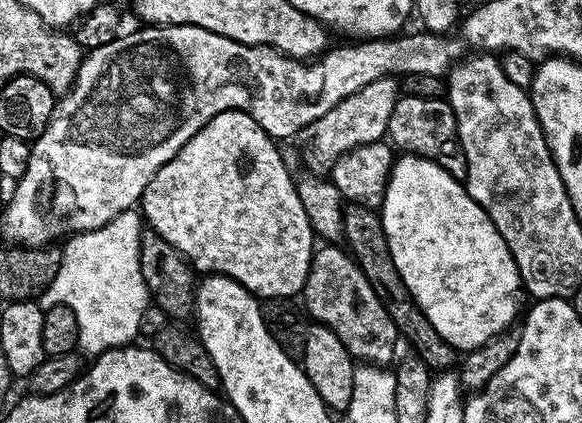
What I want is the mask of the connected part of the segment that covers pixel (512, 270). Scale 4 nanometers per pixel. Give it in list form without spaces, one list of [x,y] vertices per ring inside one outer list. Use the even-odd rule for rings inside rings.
[[[409,153],[395,158],[380,214],[392,261],[396,261],[396,269],[400,269],[400,277],[404,277],[404,285],[408,285],[408,293],[412,293],[420,309],[424,309],[424,317],[436,325],[436,333],[459,352],[472,351],[496,338],[513,324],[510,322],[517,317],[518,310],[520,315],[524,300],[522,278],[504,237],[500,237],[496,225],[492,225],[489,213],[443,167],[431,159]]]

